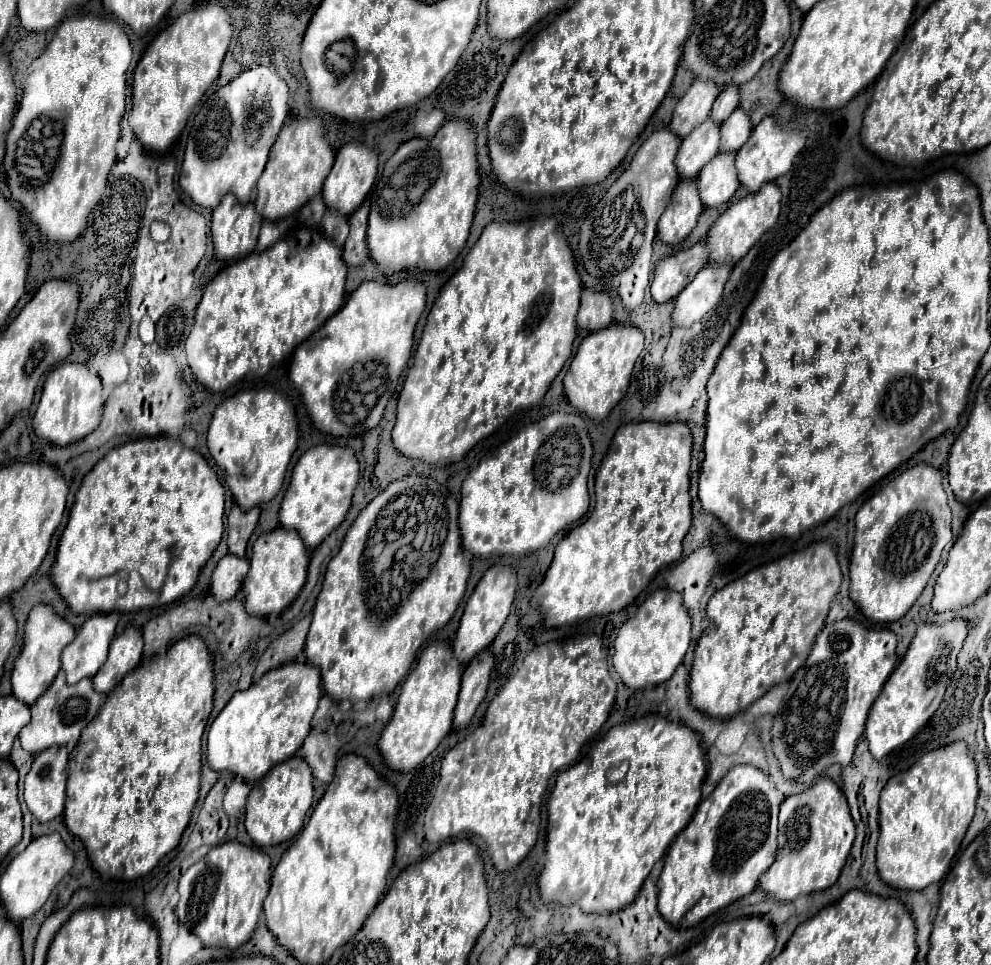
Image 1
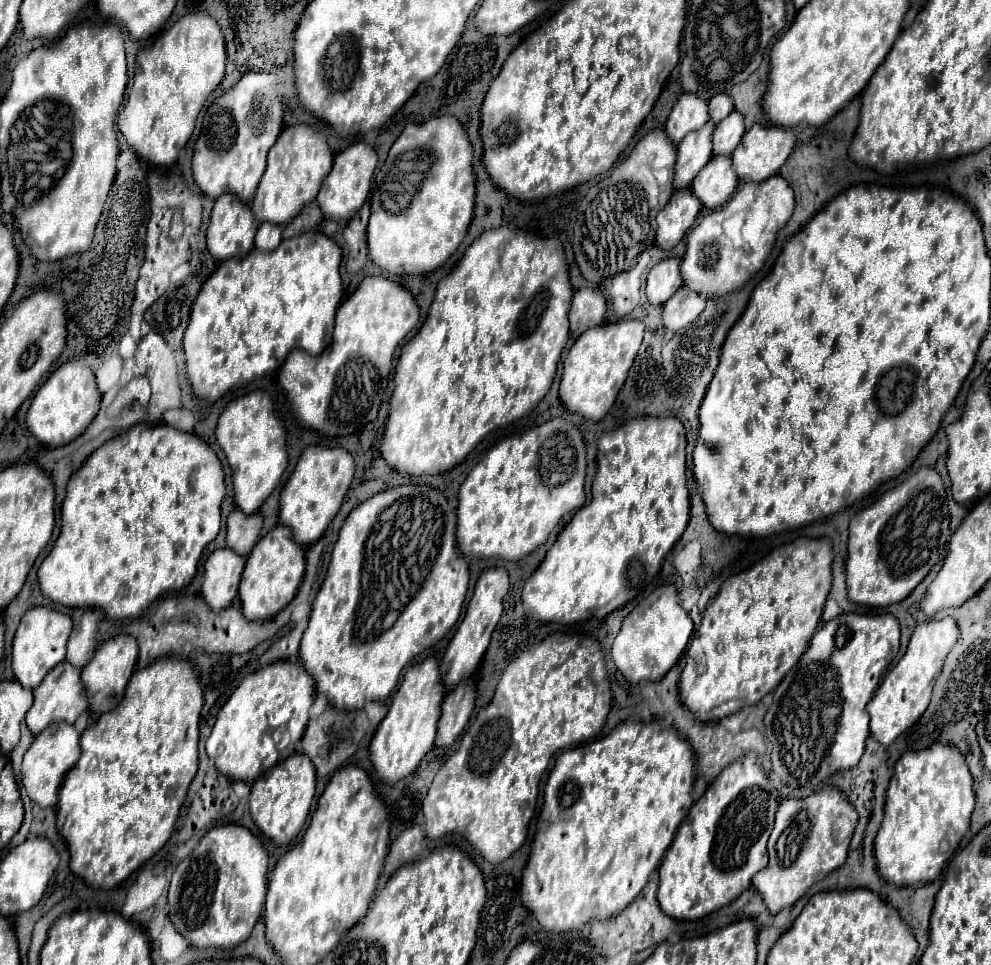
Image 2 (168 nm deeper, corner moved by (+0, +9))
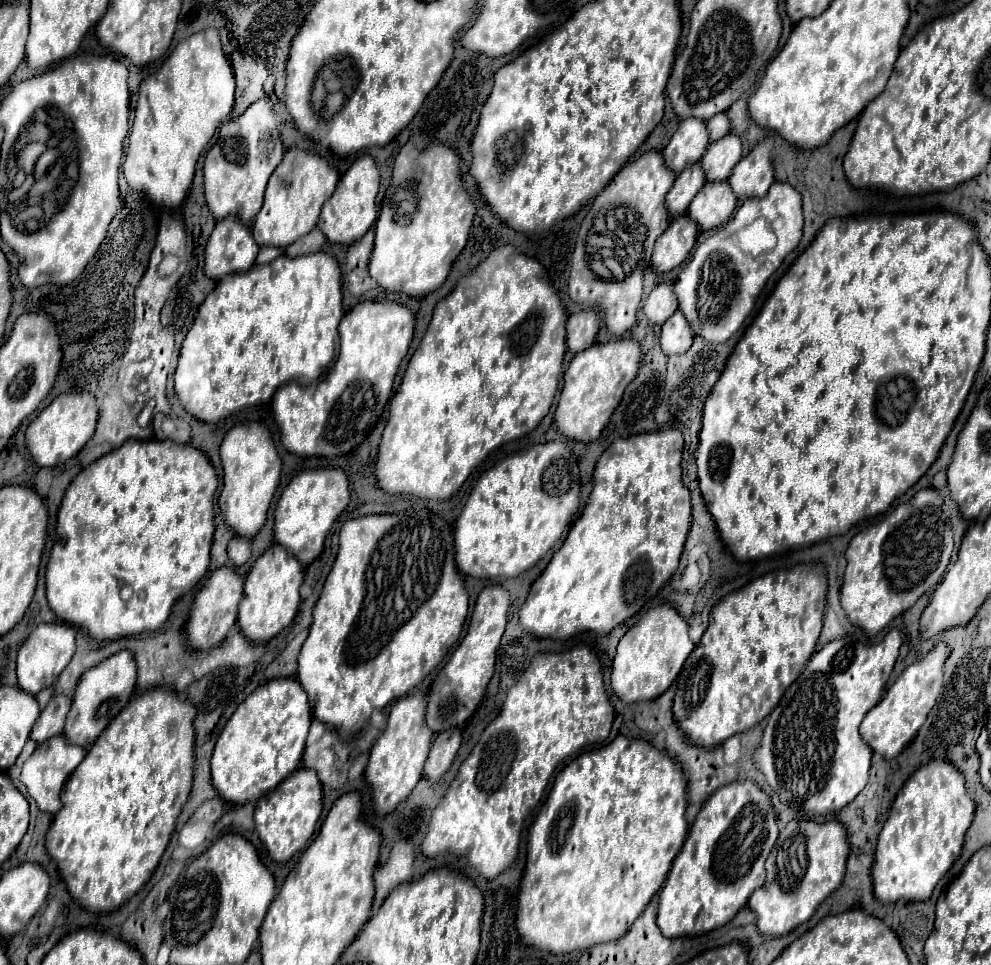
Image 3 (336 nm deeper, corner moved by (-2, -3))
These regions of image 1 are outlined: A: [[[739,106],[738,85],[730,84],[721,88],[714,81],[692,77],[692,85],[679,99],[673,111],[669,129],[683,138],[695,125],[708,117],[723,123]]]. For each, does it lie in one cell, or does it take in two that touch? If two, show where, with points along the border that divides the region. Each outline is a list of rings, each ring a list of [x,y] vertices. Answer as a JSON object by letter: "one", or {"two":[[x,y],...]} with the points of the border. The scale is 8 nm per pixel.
{"A":{"two":[[722,88],[712,103],[709,116]]}}

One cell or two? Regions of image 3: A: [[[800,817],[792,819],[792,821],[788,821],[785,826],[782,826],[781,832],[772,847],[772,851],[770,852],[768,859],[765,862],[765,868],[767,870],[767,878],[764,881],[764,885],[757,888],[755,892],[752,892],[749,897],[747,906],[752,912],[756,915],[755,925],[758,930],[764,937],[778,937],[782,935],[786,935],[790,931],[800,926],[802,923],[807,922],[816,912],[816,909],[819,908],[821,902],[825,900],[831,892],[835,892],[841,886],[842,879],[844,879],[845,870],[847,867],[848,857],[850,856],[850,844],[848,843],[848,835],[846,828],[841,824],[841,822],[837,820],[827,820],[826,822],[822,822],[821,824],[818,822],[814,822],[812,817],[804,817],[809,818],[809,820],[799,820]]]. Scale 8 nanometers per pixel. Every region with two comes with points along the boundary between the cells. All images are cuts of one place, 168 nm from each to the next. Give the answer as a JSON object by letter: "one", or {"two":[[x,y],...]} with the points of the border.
{"A":"one"}

